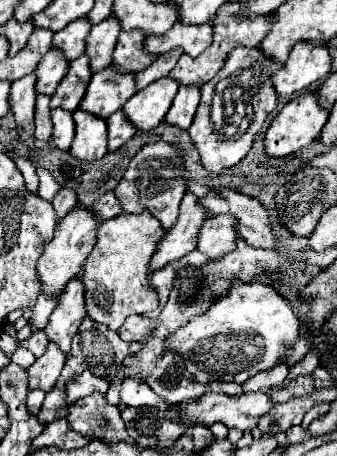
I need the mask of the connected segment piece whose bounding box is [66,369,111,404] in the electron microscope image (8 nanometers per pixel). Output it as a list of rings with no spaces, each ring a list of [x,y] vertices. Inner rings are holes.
[[[86,369],[81,375],[72,379],[75,380],[71,380],[70,383],[66,385],[66,400],[69,404],[91,395],[94,391],[99,391],[105,395],[111,381],[108,377],[98,376],[89,369]]]

